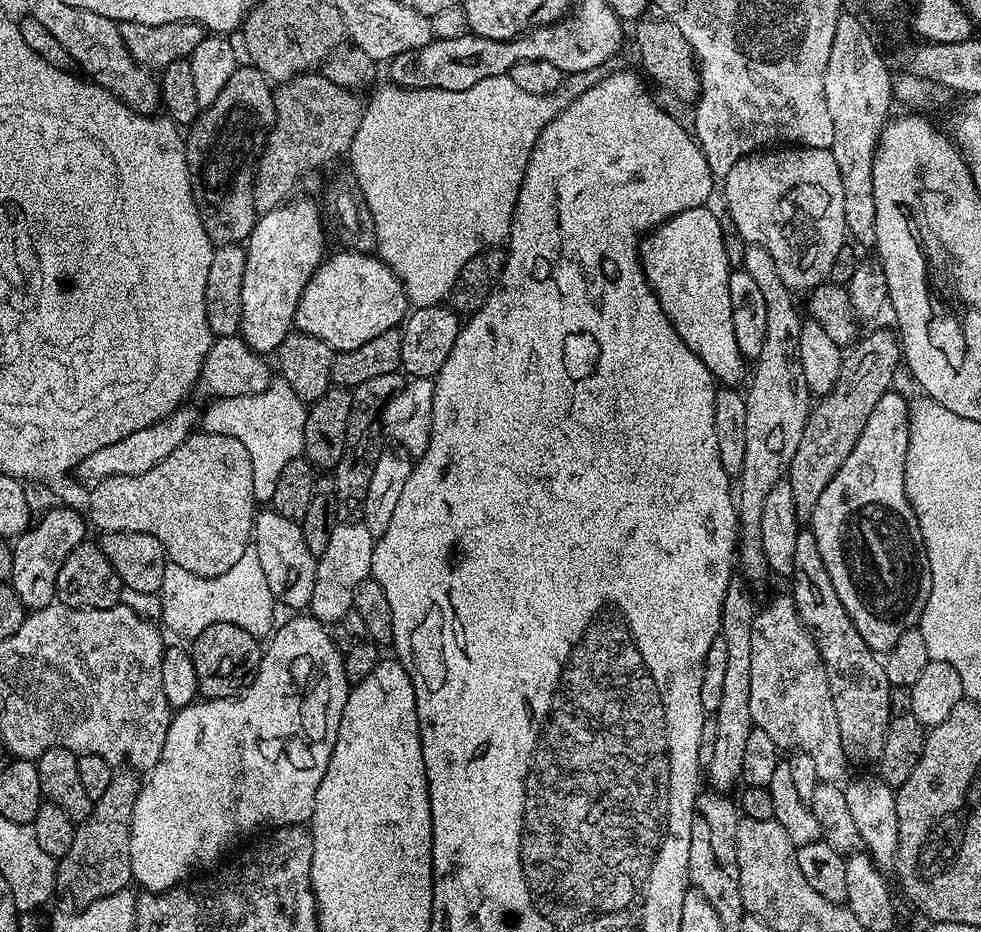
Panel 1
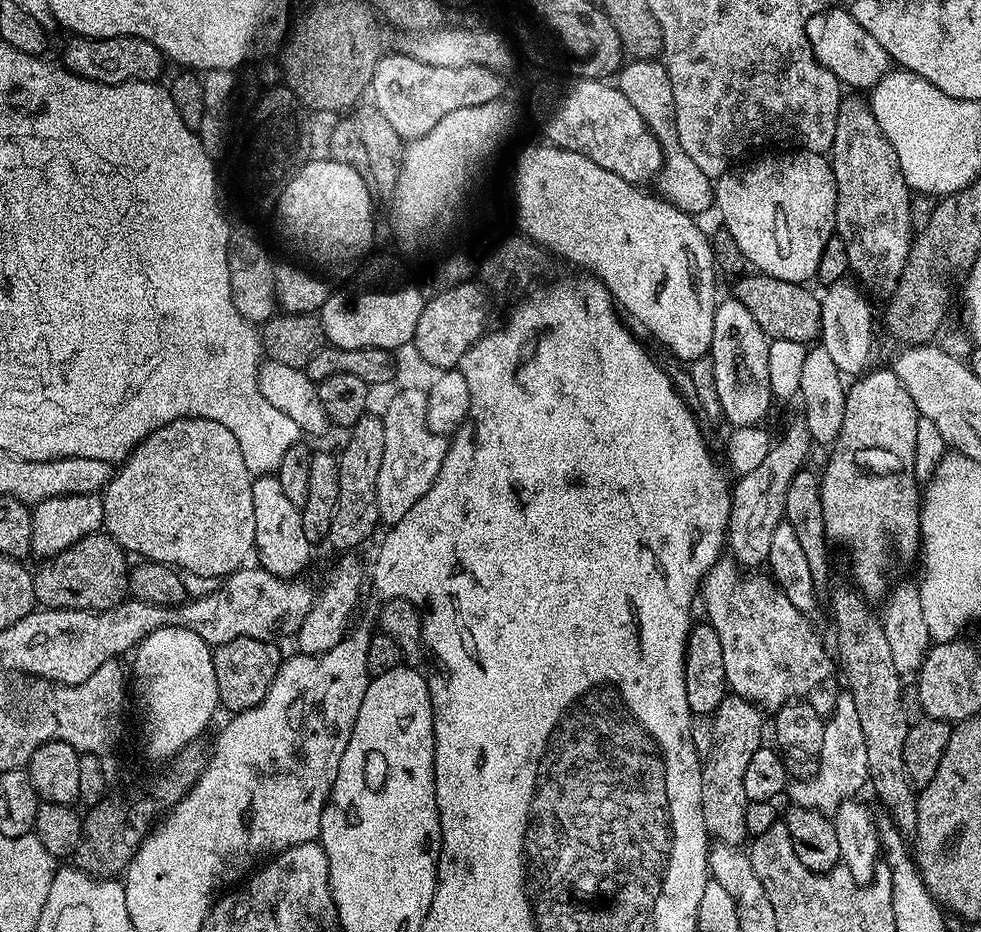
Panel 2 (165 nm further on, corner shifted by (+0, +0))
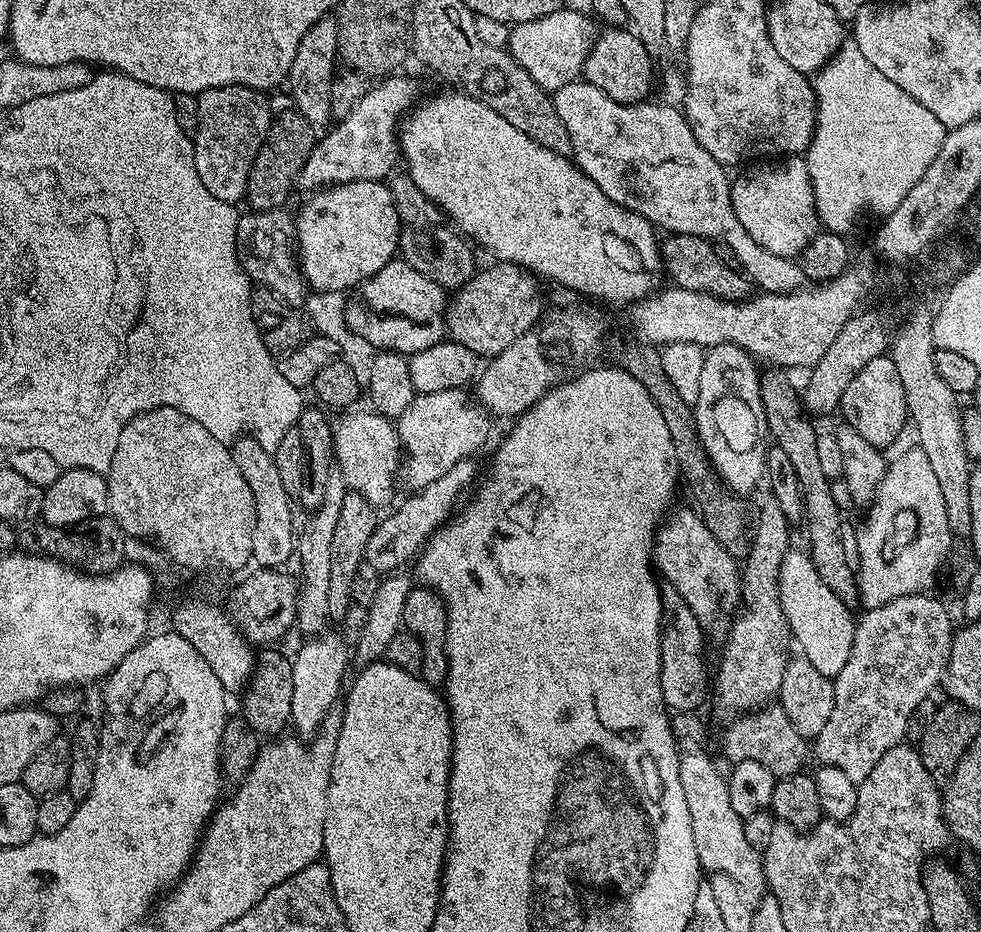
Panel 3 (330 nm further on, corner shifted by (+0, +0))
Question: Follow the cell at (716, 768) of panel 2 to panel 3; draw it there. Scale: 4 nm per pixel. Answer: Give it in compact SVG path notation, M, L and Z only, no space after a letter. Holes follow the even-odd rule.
M768 502L761 507L761 518L754 532L753 544L747 559L742 564L742 611L733 619L732 627L726 637L728 645L724 648L724 657L720 660L720 669L714 672L714 700L724 708L736 714L747 714L757 708L763 708L775 701L780 695L782 674L790 659L790 633L786 614L780 601L780 571L782 562L790 550L788 544L792 540L793 529L790 527L786 514L782 514L782 506Z

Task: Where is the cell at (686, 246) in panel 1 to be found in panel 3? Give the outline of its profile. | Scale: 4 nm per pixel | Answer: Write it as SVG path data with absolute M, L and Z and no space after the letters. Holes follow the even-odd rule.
M459 90L444 91L448 92L442 93L441 96L432 96L428 101L425 99L403 121L398 132L398 143L403 163L404 160L408 163L406 174L412 179L414 186L418 186L418 190L422 190L422 194L426 194L428 200L434 201L440 207L441 213L469 241L475 242L477 245L480 243L486 251L493 252L496 255L493 257L497 261L505 264L517 264L519 268L526 269L537 278L543 278L545 281L547 281L546 279L553 280L554 283L561 284L562 287L569 288L572 292L581 292L582 295L593 296L596 300L609 300L612 304L631 306L636 301L644 299L649 295L650 290L657 287L655 284L660 272L662 276L662 244L658 236L656 240L657 229L647 218L628 208L623 208L621 204L610 198L606 198L606 194L602 194L602 190L598 190L596 183L583 170L577 168L569 157L558 154L554 150L548 150L546 146L534 142L534 138L522 134L522 130L514 130L514 126L510 126L510 122L506 122L506 118L502 118L502 114L494 114L494 110L490 110L490 106L478 102L472 96L465 96Z

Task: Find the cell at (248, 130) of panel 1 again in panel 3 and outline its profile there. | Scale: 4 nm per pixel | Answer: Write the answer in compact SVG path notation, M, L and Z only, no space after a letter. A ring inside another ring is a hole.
M289 110L275 117L254 158L254 166L250 166L250 178L246 186L244 200L247 207L254 212L265 212L271 208L284 208L287 205L288 195L292 192L292 187L297 187L300 171L310 158L312 147L316 145L318 139L317 129L312 127L302 114L295 110Z

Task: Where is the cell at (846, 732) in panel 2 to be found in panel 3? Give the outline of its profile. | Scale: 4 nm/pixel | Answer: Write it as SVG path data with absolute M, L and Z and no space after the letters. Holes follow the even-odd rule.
M923 593L898 597L890 602L880 605L877 608L869 608L864 612L864 617L856 620L856 633L854 634L854 646L850 648L850 658L846 658L846 666L842 666L842 670L832 680L834 686L834 711L830 714L830 722L826 722L826 726L822 729L822 734L814 737L814 756L820 759L821 765L829 764L838 770L842 770L842 774L846 774L846 778L854 781L862 781L868 777L870 770L874 770L874 766L878 766L878 762L882 758L882 754L886 754L886 750L892 749L894 746L903 743L905 739L908 720L912 711L918 707L922 700L930 698L943 683L945 670L948 668L948 660L950 656L950 646L952 645L952 637L954 635L954 627L945 606L933 595Z

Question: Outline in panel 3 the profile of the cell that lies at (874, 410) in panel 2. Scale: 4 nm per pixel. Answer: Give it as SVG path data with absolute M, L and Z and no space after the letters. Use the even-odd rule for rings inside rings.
M891 355L874 358L855 374L842 395L839 411L844 412L843 423L853 427L878 449L887 449L887 444L894 443L903 434L904 424L906 428L910 420L908 402L906 390L902 388L902 378L898 378L898 366L894 366Z

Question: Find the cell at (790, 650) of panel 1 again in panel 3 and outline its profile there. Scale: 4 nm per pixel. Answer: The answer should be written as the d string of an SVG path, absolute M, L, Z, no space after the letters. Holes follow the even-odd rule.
M677 507L671 513L672 521L671 516L667 521L668 529L666 524L659 533L654 549L654 566L663 579L664 576L668 579L667 587L682 594L686 606L694 610L694 618L698 618L705 633L709 637L724 638L742 604L742 568L705 526L695 507L687 507Z

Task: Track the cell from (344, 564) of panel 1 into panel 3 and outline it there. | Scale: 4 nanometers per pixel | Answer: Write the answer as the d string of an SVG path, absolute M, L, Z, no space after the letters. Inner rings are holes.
M325 630L305 640L308 641L297 650L296 656L291 657L294 670L294 706L290 724L293 729L297 728L295 731L301 737L311 738L320 731L324 719L341 699L342 689L345 687L344 671L348 668L348 660L350 664L350 652L349 649L348 652L344 649L343 638L331 630Z

